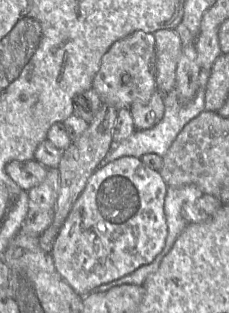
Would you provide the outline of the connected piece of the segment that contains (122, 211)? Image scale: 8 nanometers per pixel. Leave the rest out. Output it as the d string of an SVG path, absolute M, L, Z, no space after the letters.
M124 156L99 166L59 228L51 250L56 271L76 293L86 296L94 288L153 262L163 250L168 234L164 212L167 187L160 172L137 157Z

